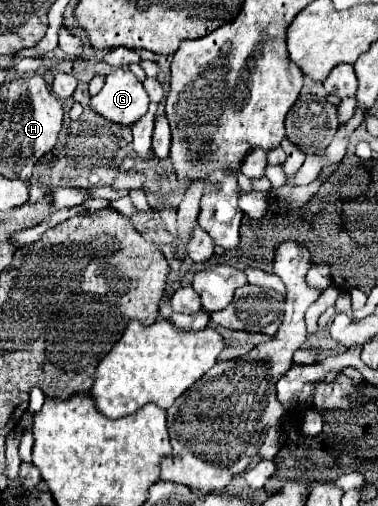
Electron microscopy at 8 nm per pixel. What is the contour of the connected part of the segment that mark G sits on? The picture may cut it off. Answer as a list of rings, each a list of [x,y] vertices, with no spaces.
[[[118,68],[110,72],[106,76],[104,88],[90,100],[90,108],[96,114],[126,128],[138,122],[146,114],[148,106],[148,92],[128,68]]]

